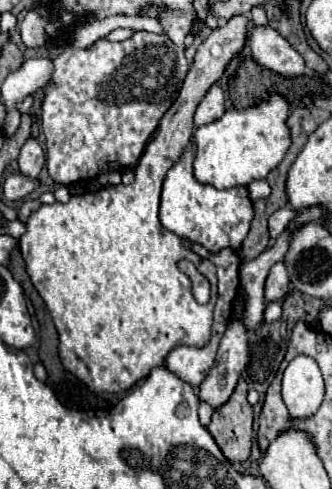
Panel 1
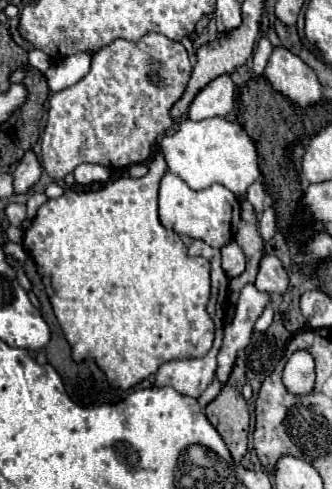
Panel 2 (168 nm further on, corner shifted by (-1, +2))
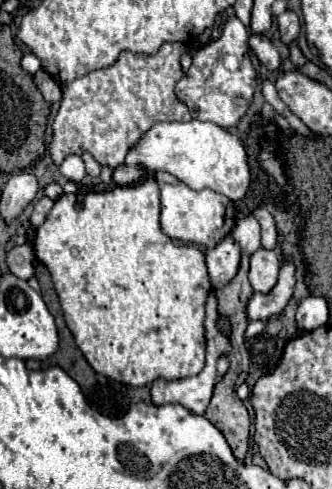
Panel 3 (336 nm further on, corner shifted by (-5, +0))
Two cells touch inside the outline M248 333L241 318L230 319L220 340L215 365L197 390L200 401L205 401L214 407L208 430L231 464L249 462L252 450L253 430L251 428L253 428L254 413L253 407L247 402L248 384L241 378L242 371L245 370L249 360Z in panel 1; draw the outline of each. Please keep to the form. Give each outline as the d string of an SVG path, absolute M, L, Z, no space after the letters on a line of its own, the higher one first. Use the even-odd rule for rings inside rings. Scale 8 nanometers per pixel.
M231 318L220 340L215 365L197 390L200 401L216 409L232 396L249 360L248 329L241 318Z
M239 379L229 400L214 409L208 425L209 433L231 464L249 462L252 450L254 413L247 402L248 389L245 379Z

